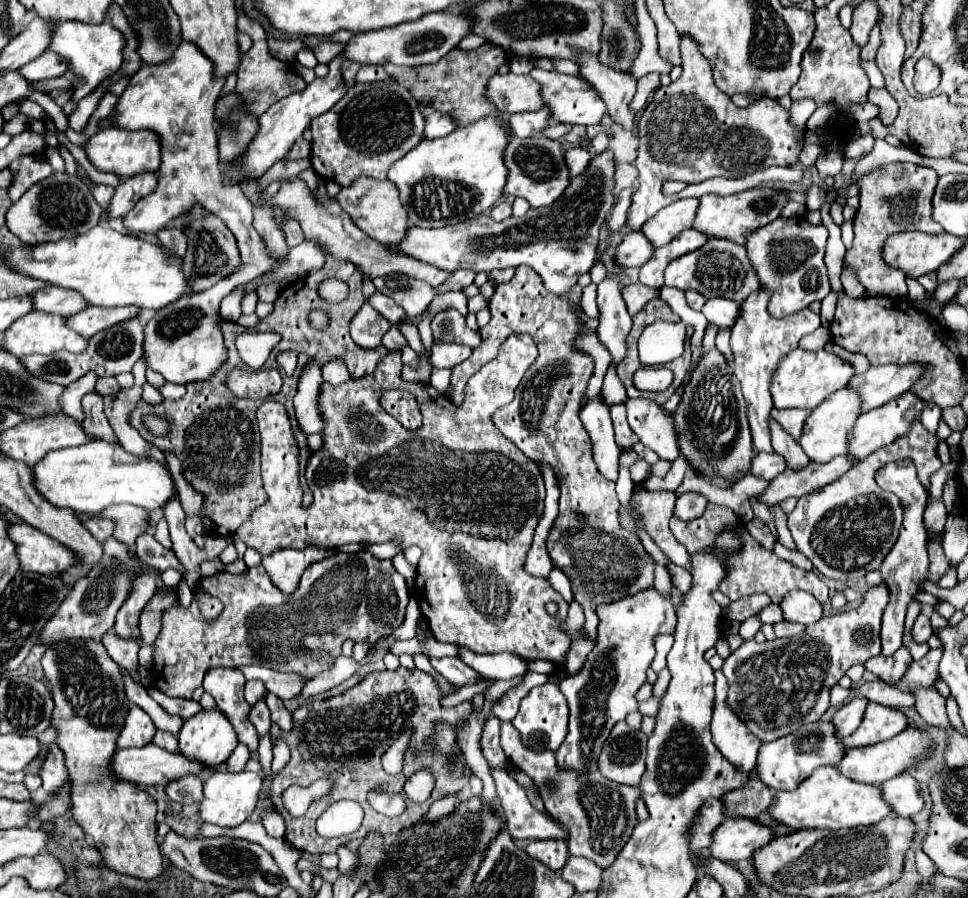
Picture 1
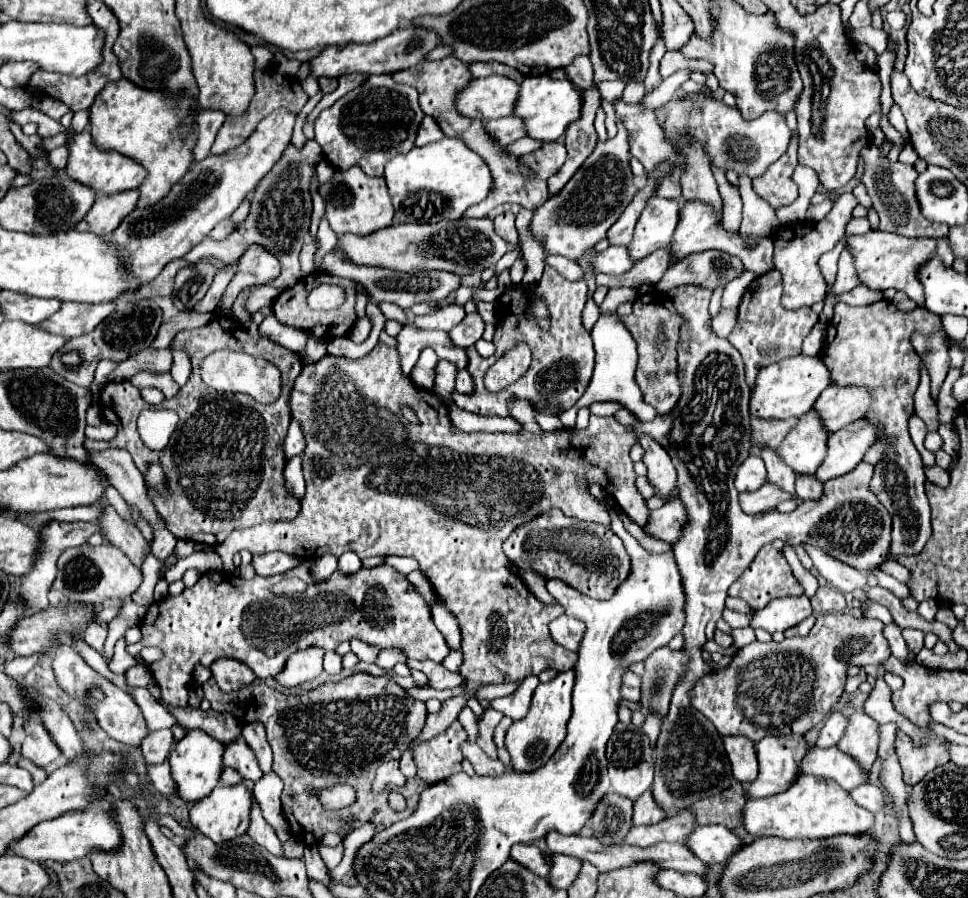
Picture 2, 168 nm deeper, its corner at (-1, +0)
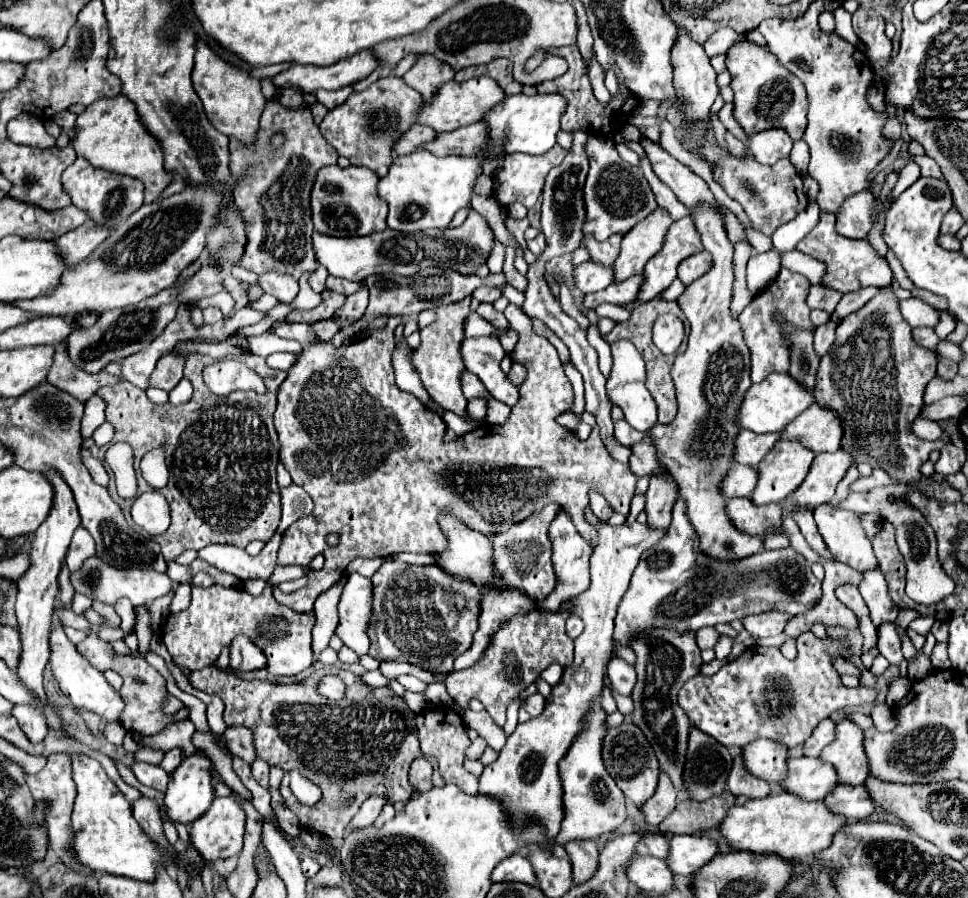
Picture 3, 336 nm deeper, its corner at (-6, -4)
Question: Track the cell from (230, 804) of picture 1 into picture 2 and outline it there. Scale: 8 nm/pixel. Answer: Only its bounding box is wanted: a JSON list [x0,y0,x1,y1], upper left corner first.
[190,784,252,844]

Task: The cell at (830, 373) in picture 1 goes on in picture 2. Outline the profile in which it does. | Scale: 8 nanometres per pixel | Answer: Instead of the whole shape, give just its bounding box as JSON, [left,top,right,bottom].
[750,356,830,420]

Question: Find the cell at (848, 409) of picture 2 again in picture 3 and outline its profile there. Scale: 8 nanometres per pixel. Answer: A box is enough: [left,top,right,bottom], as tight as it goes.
[781,402,843,454]

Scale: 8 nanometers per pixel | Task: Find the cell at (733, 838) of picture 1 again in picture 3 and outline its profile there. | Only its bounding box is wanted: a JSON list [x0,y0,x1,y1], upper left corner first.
[667,834,717,876]

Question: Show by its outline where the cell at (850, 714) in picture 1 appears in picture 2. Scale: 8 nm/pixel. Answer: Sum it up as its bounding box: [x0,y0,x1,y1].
[816,712,848,748]

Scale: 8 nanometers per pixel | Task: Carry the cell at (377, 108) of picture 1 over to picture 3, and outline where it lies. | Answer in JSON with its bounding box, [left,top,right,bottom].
[319,76,423,176]

